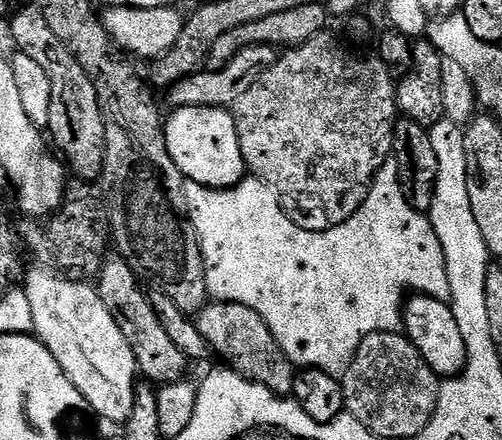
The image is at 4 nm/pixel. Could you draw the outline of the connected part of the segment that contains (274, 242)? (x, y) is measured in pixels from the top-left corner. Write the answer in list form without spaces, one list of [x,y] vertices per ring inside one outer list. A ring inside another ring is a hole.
[[[392,157],[381,162],[380,169],[372,181],[372,187],[368,191],[368,196],[354,213],[354,217],[350,217],[345,223],[337,227],[325,226],[324,231],[303,231],[284,212],[285,204],[273,187],[255,177],[245,177],[235,187],[223,189],[185,182],[184,196],[188,202],[188,218],[192,220],[192,227],[196,230],[196,240],[200,243],[200,252],[204,258],[204,272],[206,273],[209,296],[221,303],[237,303],[238,305],[246,305],[246,309],[254,309],[254,313],[258,313],[262,317],[262,321],[266,321],[270,333],[274,333],[274,341],[278,341],[282,353],[286,353],[286,357],[291,361],[293,368],[307,369],[313,367],[337,377],[343,376],[348,366],[354,361],[362,341],[366,341],[366,337],[379,331],[399,332],[403,328],[404,308],[410,293],[428,295],[432,299],[445,301],[452,298],[448,266],[446,265],[444,250],[438,241],[438,233],[434,233],[432,220],[425,212],[416,211],[407,203],[406,197],[403,196],[402,185],[399,184],[398,165],[395,164]]]

